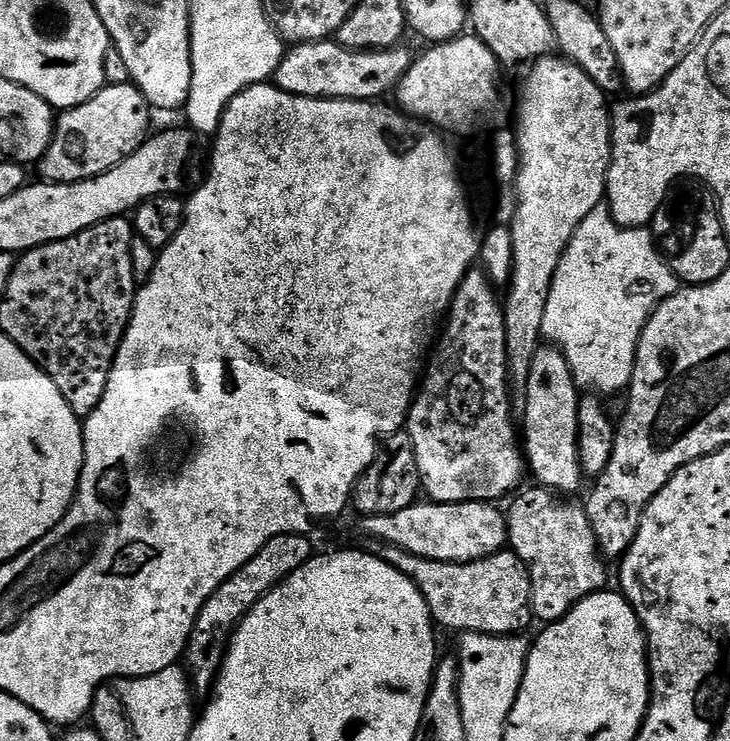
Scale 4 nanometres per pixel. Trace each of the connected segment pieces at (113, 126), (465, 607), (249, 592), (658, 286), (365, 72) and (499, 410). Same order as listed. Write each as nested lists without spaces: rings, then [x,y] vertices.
[[[108,84],[95,92],[92,97],[77,108],[69,108],[61,111],[58,116],[58,123],[54,128],[52,145],[44,151],[44,156],[38,162],[38,169],[45,181],[57,184],[72,184],[75,180],[89,180],[109,172],[114,166],[118,166],[130,154],[140,149],[149,135],[148,127],[152,124],[153,109],[148,99],[140,93],[135,84]]]
[[[385,547],[382,559],[392,564],[406,578],[410,578],[418,586],[418,590],[426,598],[428,609],[432,612],[433,621],[441,629],[453,628],[456,634],[466,632],[489,632],[491,636],[520,634],[528,623],[533,623],[532,615],[532,579],[528,573],[528,565],[511,550],[501,550],[481,560],[471,560],[469,564],[447,564],[441,560],[431,560],[415,556],[405,548]]]
[[[299,532],[270,538],[270,542],[266,542],[266,546],[262,546],[262,550],[258,550],[258,554],[254,554],[254,558],[246,562],[246,566],[230,574],[230,578],[226,578],[226,582],[222,582],[222,586],[218,586],[218,590],[214,590],[212,597],[202,606],[182,657],[182,664],[187,671],[192,691],[197,697],[204,698],[211,693],[216,682],[216,675],[220,672],[220,667],[224,665],[228,643],[249,610],[269,590],[277,588],[290,574],[294,574],[294,570],[298,570],[305,562],[312,559],[314,549],[308,539],[307,535]]]
[[[607,207],[595,208],[590,210],[590,214],[586,214],[586,218],[580,223],[578,230],[574,230],[574,238],[570,238],[570,242],[558,262],[558,270],[554,270],[554,278],[550,286],[550,298],[546,298],[546,314],[542,318],[542,337],[549,345],[559,348],[564,353],[564,357],[572,371],[572,376],[576,379],[577,389],[591,390],[596,394],[605,394],[604,392],[623,393],[628,385],[632,383],[638,342],[646,322],[652,317],[652,311],[666,298],[674,295],[681,287],[681,284],[680,277],[672,273],[672,267],[664,259],[651,231],[644,228],[624,228],[615,220]]]
[[[335,39],[310,40],[289,47],[278,66],[274,83],[284,92],[319,100],[374,100],[391,93],[412,65],[414,52],[405,46],[361,50],[343,48]]]
[[[473,267],[464,276],[408,412],[406,431],[418,458],[422,492],[429,501],[437,504],[461,504],[467,500],[500,502],[503,496],[511,497],[521,487],[520,479],[526,476],[522,436],[517,421],[516,424],[512,421],[513,393],[508,375],[504,305],[501,297],[496,297],[496,292],[497,285],[492,283],[483,267]]]

